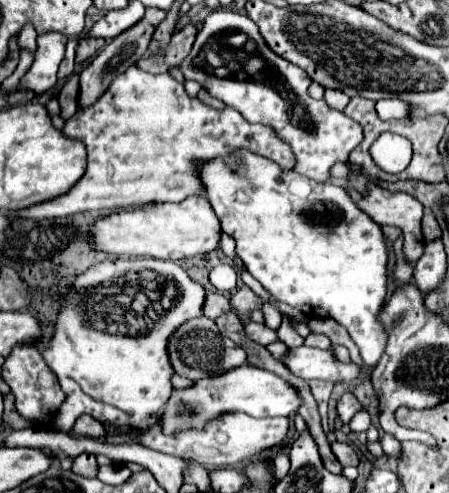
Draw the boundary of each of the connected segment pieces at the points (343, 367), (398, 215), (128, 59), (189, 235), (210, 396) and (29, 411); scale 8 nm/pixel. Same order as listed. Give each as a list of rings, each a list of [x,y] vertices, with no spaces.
[[[297,347],[291,349],[285,365],[291,369],[293,375],[311,381],[311,379],[321,379],[321,381],[331,381],[331,383],[351,383],[359,377],[361,367],[353,361],[343,363],[339,361],[331,349],[311,349],[311,347]]]
[[[369,183],[369,195],[357,203],[375,223],[401,227],[405,235],[405,255],[415,263],[423,253],[423,233],[421,233],[421,215],[423,205],[409,193],[391,193],[379,185]]]
[[[147,7],[145,9],[145,19],[141,19],[141,23],[137,23],[137,27],[129,27],[129,31],[123,31],[121,35],[117,35],[117,39],[113,39],[111,43],[107,43],[83,69],[81,73],[81,91],[79,91],[79,105],[87,107],[93,105],[109,87],[109,83],[123,73],[125,69],[129,69],[131,65],[135,65],[147,51],[149,43],[151,43],[151,35],[155,31],[155,27],[165,19],[165,11],[163,9],[155,9],[155,7]]]
[[[205,195],[189,197],[181,203],[145,205],[131,211],[115,211],[95,223],[89,231],[89,243],[111,255],[153,257],[153,259],[187,259],[219,249],[221,241],[219,219]]]
[[[241,365],[225,375],[201,379],[195,387],[175,391],[167,401],[161,417],[163,417],[165,435],[171,435],[175,429],[189,429],[189,427],[201,429],[207,421],[227,411],[243,411],[251,417],[277,417],[277,415],[297,413],[301,403],[303,403],[301,393],[285,379],[277,377],[267,369]]]
[[[19,345],[19,347],[15,347],[13,353],[5,359],[3,379],[11,387],[11,393],[15,395],[15,407],[17,407],[17,411],[25,419],[33,421],[35,427],[49,429],[57,407],[65,399],[65,393],[61,391],[55,373],[47,367],[47,363],[41,357],[41,353],[37,351],[37,347],[33,347],[33,345]]]

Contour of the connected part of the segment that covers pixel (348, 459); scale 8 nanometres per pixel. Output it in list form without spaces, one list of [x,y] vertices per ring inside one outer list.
[[[335,441],[335,443],[331,445],[331,449],[333,449],[335,457],[339,459],[339,463],[341,463],[343,467],[347,467],[347,465],[357,467],[357,465],[359,465],[359,457],[357,457],[357,453],[355,453],[347,443],[339,443],[339,441]]]

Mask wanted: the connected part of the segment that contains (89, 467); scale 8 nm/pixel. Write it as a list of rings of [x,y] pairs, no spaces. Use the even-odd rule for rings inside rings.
[[[81,453],[79,457],[73,459],[73,467],[71,467],[71,471],[77,473],[77,475],[81,475],[81,477],[95,477],[97,471],[99,471],[99,465],[97,465],[95,455]]]

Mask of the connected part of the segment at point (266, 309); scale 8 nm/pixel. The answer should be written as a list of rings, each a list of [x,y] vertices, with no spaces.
[[[265,303],[261,307],[261,311],[263,311],[263,317],[265,317],[265,325],[269,325],[271,329],[277,329],[279,323],[281,323],[281,313],[273,305],[269,305],[269,303]]]

